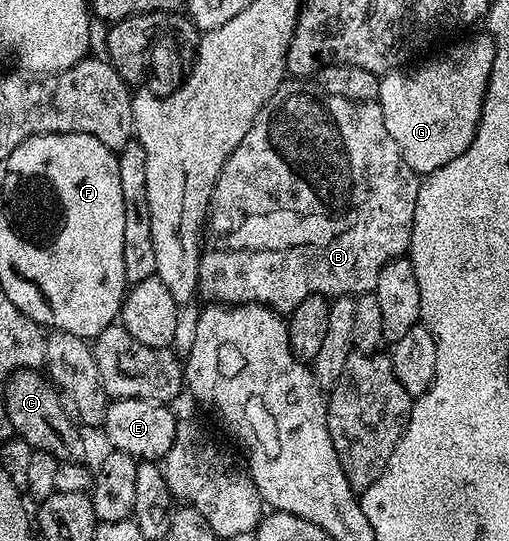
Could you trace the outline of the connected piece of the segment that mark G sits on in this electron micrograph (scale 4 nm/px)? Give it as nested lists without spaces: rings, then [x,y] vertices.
[[[482,33],[477,35],[474,39],[465,39],[462,43],[457,43],[454,47],[449,47],[446,51],[438,53],[434,59],[429,59],[426,63],[421,63],[418,67],[410,66],[410,71],[401,69],[394,69],[385,72],[380,76],[381,84],[377,90],[377,98],[375,102],[381,106],[381,112],[383,113],[383,125],[387,125],[387,133],[391,133],[391,141],[395,141],[395,145],[399,145],[399,153],[403,157],[403,161],[408,165],[412,171],[416,171],[418,176],[424,177],[429,175],[433,171],[443,169],[443,165],[447,165],[447,161],[455,161],[455,157],[459,157],[469,148],[471,141],[475,137],[477,132],[477,122],[481,119],[481,110],[485,104],[485,94],[489,88],[489,75],[493,71],[493,41],[488,34]]]

